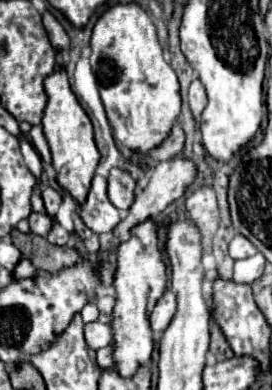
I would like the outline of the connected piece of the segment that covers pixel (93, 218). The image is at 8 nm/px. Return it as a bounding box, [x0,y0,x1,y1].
[80,175,120,233]

